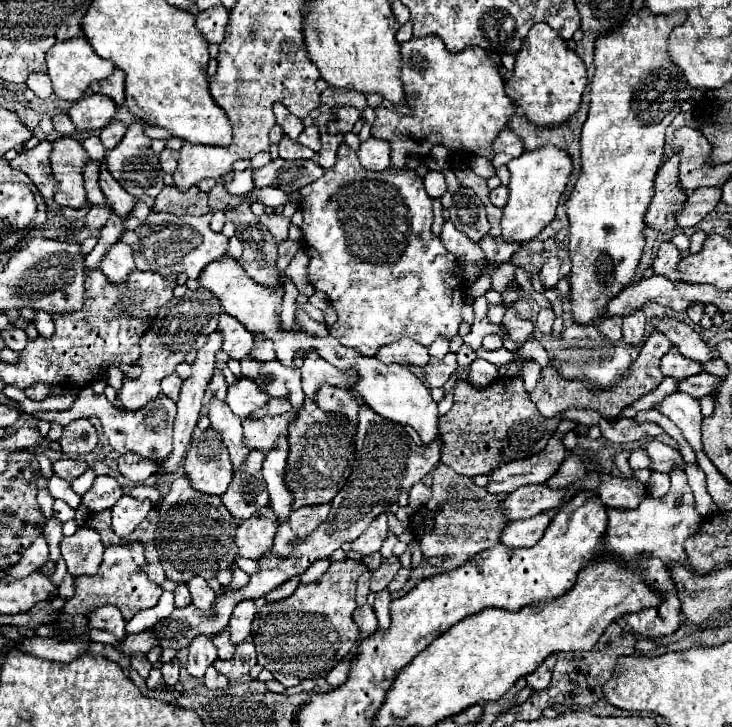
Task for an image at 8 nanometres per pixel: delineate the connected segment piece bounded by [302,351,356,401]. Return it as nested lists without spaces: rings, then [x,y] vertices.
[[[308,351],[302,365],[302,381],[304,381],[304,393],[314,401],[316,391],[324,383],[348,389],[352,383],[356,383],[356,371],[336,371],[336,367],[320,359],[316,351]]]

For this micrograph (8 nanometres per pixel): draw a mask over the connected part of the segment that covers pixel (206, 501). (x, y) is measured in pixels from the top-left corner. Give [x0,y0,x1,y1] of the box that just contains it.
[156,475,238,583]

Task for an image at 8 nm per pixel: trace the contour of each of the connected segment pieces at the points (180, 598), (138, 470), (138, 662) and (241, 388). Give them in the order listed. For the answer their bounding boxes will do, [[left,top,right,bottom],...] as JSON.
[[174,585,192,607],[118,451,158,483],[130,653,152,679],[228,377,270,419]]

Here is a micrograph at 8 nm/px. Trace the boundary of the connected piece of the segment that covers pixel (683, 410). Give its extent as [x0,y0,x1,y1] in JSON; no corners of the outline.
[656,391,704,451]

